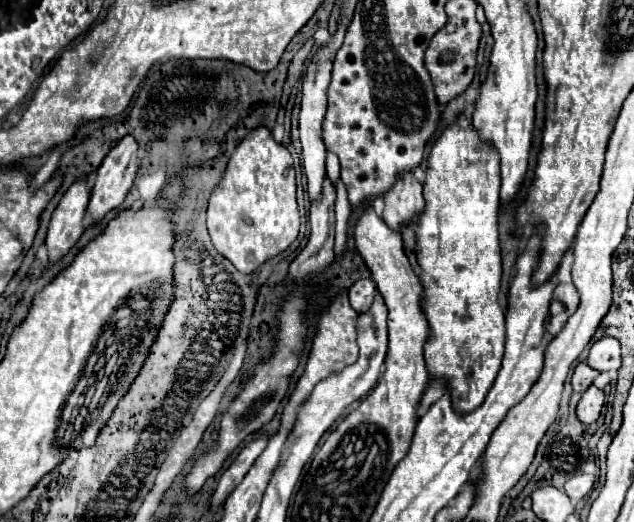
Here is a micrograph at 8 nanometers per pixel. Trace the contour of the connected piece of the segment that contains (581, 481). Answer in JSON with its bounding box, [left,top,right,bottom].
[564,474,594,502]

